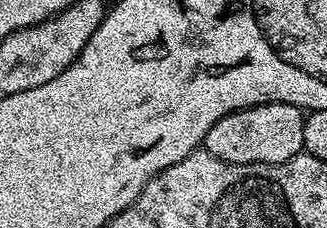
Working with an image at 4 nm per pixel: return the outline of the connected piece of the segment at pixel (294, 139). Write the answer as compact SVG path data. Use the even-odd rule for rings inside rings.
M261 104L220 118L208 130L204 141L205 151L216 158L233 164L275 164L299 155L303 151L303 109L291 104Z

